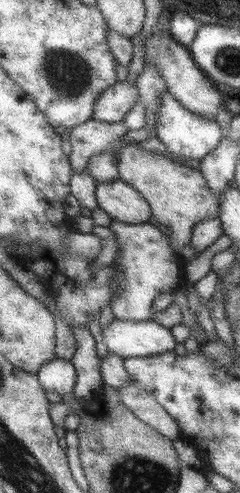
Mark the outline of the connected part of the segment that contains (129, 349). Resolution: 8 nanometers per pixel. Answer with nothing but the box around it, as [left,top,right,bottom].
[102,318,177,359]

